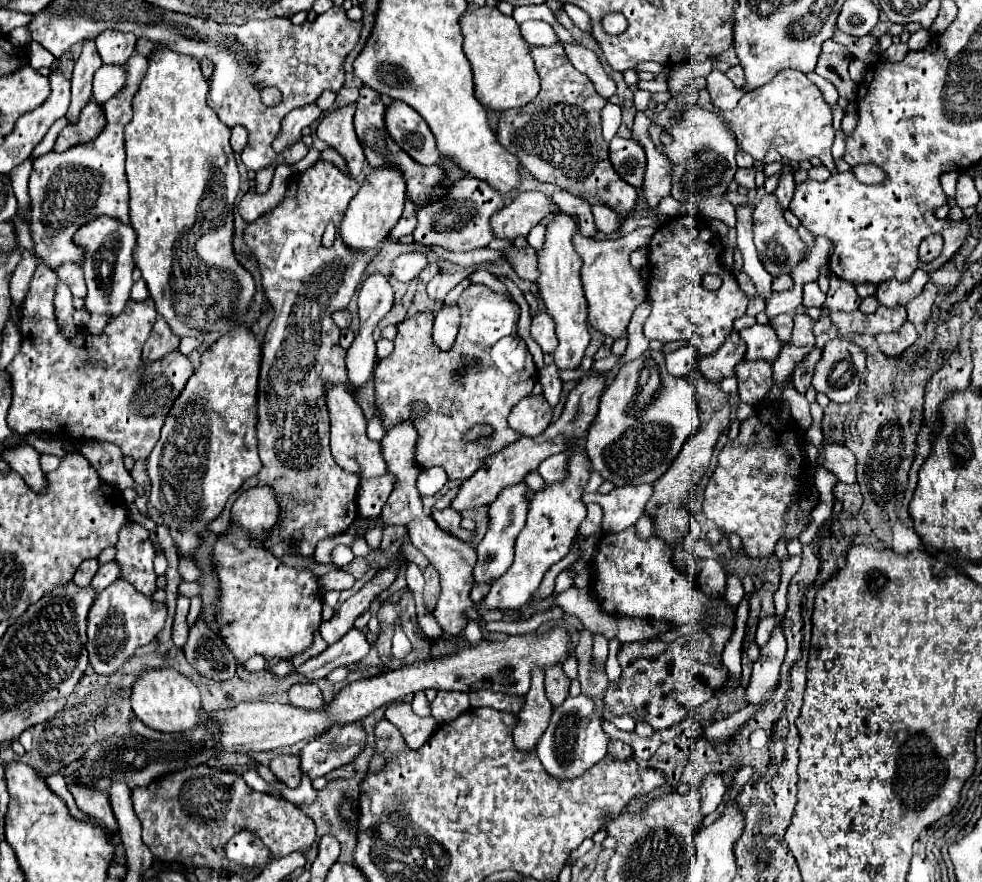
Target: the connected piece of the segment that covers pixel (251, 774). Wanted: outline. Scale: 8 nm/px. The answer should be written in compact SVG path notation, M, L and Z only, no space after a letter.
M248 771L246 775L242 775L242 779L252 787L252 789L256 789L256 791L264 791L264 793L272 793L272 795L276 795L276 797L280 797L282 793L280 791L276 791L276 789L272 789L260 775L258 775L258 771Z

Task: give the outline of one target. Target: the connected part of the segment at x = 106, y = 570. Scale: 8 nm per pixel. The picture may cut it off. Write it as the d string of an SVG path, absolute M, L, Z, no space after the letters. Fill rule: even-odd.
M114 559L108 561L108 563L104 563L104 565L100 565L98 573L96 573L94 579L92 579L92 585L94 585L96 593L104 591L114 579L118 579L118 573L120 573L120 565L118 565L118 561L114 561Z

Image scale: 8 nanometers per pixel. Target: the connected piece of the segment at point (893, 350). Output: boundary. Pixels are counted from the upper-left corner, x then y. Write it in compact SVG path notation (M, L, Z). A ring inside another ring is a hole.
M906 321L904 327L896 333L878 333L876 335L880 351L886 353L888 357L896 357L896 355L904 353L916 339L918 339L918 333L910 321Z

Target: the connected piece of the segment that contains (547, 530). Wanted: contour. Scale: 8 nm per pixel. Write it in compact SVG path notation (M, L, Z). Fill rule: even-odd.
M568 445L566 449L568 449L566 451L568 475L562 481L546 483L546 487L542 491L532 493L526 525L520 531L520 535L516 537L514 563L498 579L498 583L492 585L486 599L482 603L478 603L480 607L486 607L486 609L520 609L520 607L524 607L530 601L530 597L534 595L534 591L538 589L538 585L540 585L544 573L550 569L550 565L560 561L570 551L570 545L574 543L574 539L578 535L578 527L586 517L586 505L582 501L582 495L584 495L584 485L590 479L592 467L590 467L590 459L584 449L578 449L576 445Z

